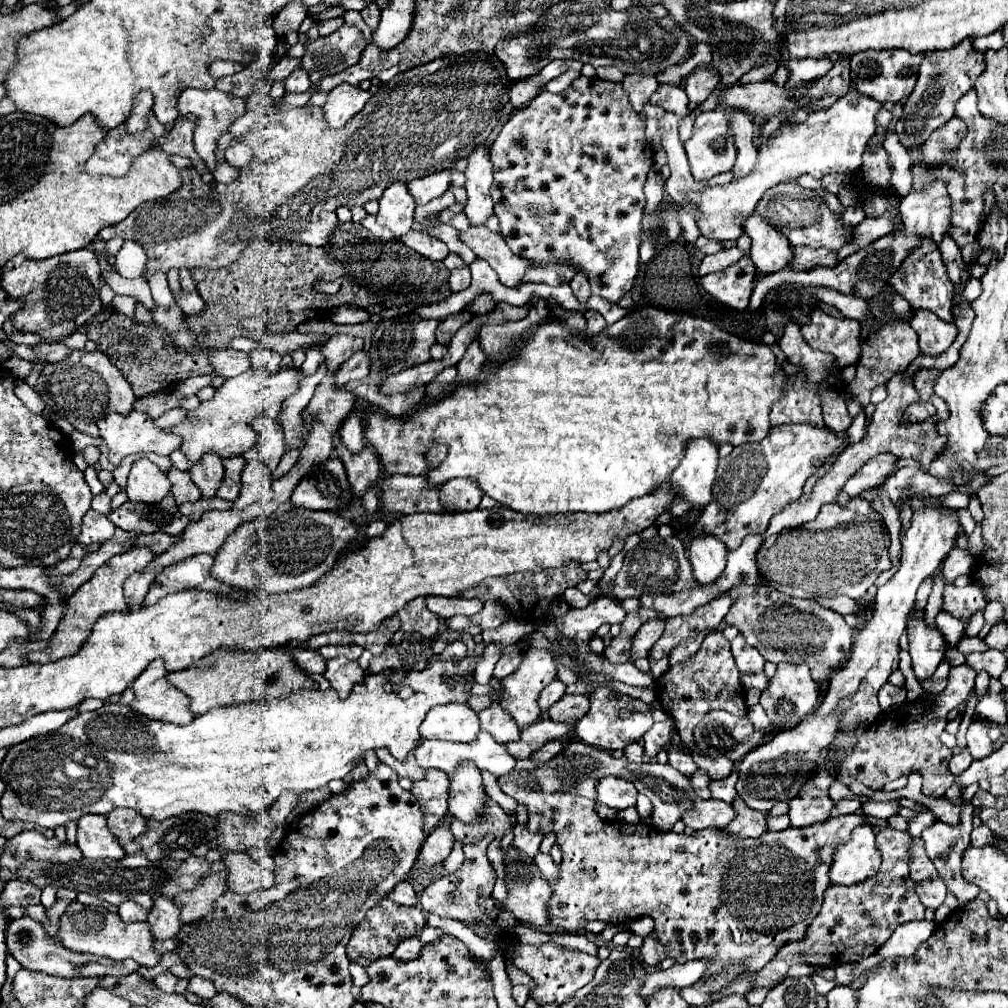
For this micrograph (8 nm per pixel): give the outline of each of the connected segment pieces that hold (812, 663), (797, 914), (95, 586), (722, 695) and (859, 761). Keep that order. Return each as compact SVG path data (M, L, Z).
M735 585L733 589L719 593L717 597L729 595L733 599L733 605L729 609L729 615L725 617L727 625L733 625L739 629L739 633L743 633L745 641L759 649L759 653L765 657L765 661L771 663L807 663L811 669L811 677L815 679L817 685L823 685L823 681L829 679L829 675L833 675L851 655L851 647L853 647L853 629L845 623L845 619L831 609L821 607L817 601L803 601L803 605L797 605L797 599L787 599L781 601L781 593L779 591L769 591L769 587L765 585Z
M511 773L509 775L501 775L499 779L499 787L509 795L513 797L519 805L523 803L527 807L527 815L529 815L529 823L527 823L527 829L529 831L539 831L541 833L555 833L557 839L555 839L555 845L559 845L559 849L563 851L563 861L559 865L559 883L553 885L553 897L551 897L551 923L557 925L559 929L563 931L577 931L585 921L589 919L599 919L599 921L605 921L609 925L623 925L623 921L633 921L637 917L643 917L643 915L651 915L655 919L655 931L645 937L645 943L641 947L641 957L645 963L649 965L657 965L661 963L665 957L673 957L677 963L683 963L683 961L691 961L691 959L701 959L701 957L713 957L719 961L719 965L715 965L715 969L711 969L711 973L707 975L713 975L717 971L721 971L727 961L745 961L747 963L747 969L749 971L757 971L761 967L767 965L767 961L771 961L771 957L777 953L779 947L783 947L787 941L795 941L795 939L801 939L807 931L807 927L811 925L811 921L819 915L819 909L823 905L823 893L825 889L831 885L829 881L829 869L831 869L831 863L833 863L833 855L835 855L835 849L843 843L843 841L849 841L851 837L851 831L859 825L867 825L865 823L865 817L863 815L857 815L857 813L851 813L851 815L843 815L843 817L831 817L831 821L825 821L823 825L811 825L811 827L803 827L803 829L797 829L797 827L789 827L785 831L767 831L763 833L763 837L757 837L757 839L741 839L741 837L729 837L727 831L721 831L721 829L701 829L701 831L695 831L693 835L685 835L685 833L663 833L659 831L655 825L651 823L625 823L625 821L619 821L619 819L613 819L613 821L603 821L599 815L597 815L597 809L595 809L595 803L591 803L591 799L587 797L581 797L581 795L573 795L573 793L563 793L563 791L555 791L555 793L545 793L541 789L531 789L529 785L537 783L535 777L529 777L529 779L517 779L513 777Z
M131 547L131 551L123 553L123 555L117 555L113 557L105 567L101 567L87 583L83 583L69 599L69 605L65 609L65 617L61 619L59 627L55 629L53 637L51 637L51 643L47 649L43 651L33 651L27 655L27 659L31 663L51 663L51 661L59 661L63 657L71 657L75 655L83 645L85 641L89 639L91 635L91 629L93 629L93 623L103 617L105 613L113 613L113 611L119 611L119 613L125 613L129 609L127 605L127 597L123 593L123 583L133 575L133 573L141 573L151 561L155 559L155 553L149 549L149 547Z
M721 631L709 633L703 639L701 649L689 661L671 667L657 679L657 697L663 703L663 709L673 715L675 727L677 727L681 739L687 743L691 743L689 735L693 735L695 725L709 711L721 709L721 711L729 711L737 717L745 717L747 705L743 699L743 691L745 689L741 685L737 665L731 657L729 643L725 641Z
M969 665L953 667L949 673L949 683L945 691L937 695L935 705L929 705L927 701L917 701L905 703L895 711L881 713L875 723L867 729L867 733L859 739L859 743L853 747L853 751L839 761L837 781L847 787L859 781L869 789L883 789L885 783L897 779L899 775L919 771L923 775L923 793L931 797L941 797L953 785L955 775L949 771L953 751L941 743L939 735L945 731L947 713L955 707L961 707L971 697L975 685L973 679L975 671Z

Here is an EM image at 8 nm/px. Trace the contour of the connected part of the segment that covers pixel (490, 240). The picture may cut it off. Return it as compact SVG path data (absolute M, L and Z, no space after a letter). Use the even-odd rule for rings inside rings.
M487 227L467 229L465 233L461 233L461 241L465 241L477 257L485 259L495 269L503 285L519 287L523 283L523 275L531 267L531 263L521 257L515 257L507 249L507 243L501 235L489 231Z

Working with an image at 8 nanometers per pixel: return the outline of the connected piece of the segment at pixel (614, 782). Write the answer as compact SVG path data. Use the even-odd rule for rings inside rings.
M603 777L595 785L597 789L597 803L603 803L613 809L627 809L635 805L637 799L637 789L631 781L627 779L617 779L617 777Z

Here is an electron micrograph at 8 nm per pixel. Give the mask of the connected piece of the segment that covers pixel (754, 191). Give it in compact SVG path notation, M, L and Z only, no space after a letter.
M851 89L845 97L841 97L839 101L835 101L829 109L825 111L817 111L811 113L811 117L807 117L805 123L801 123L797 129L789 129L789 127L781 127L771 139L769 143L763 143L759 147L759 165L755 167L755 173L747 175L745 179L739 179L737 183L729 183L725 187L709 187L701 193L691 193L691 199L695 203L699 203L699 209L703 211L703 217L699 219L699 231L703 237L707 239L717 239L717 241L735 241L743 229L741 223L747 215L753 213L755 205L761 201L763 193L779 183L787 183L787 181L795 181L801 175L811 175L815 179L821 179L829 173L855 173L861 169L861 155L865 151L865 145L869 141L869 137L875 133L875 115L883 109L881 103L871 101L871 97L857 93L855 89Z

